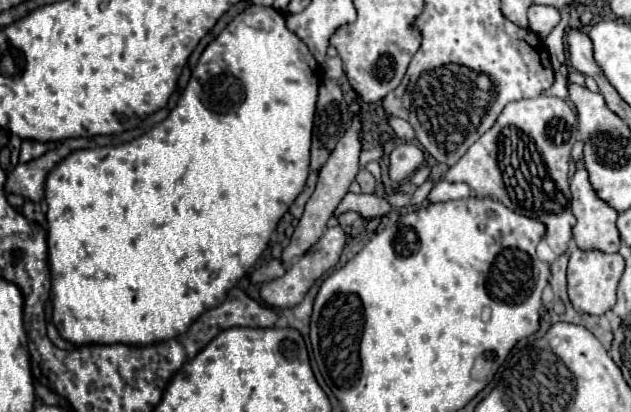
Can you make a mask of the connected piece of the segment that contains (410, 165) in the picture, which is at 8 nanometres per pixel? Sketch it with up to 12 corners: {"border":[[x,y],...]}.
{"border":[[413,143],[391,151],[389,175],[395,183],[407,179],[425,161]]}

